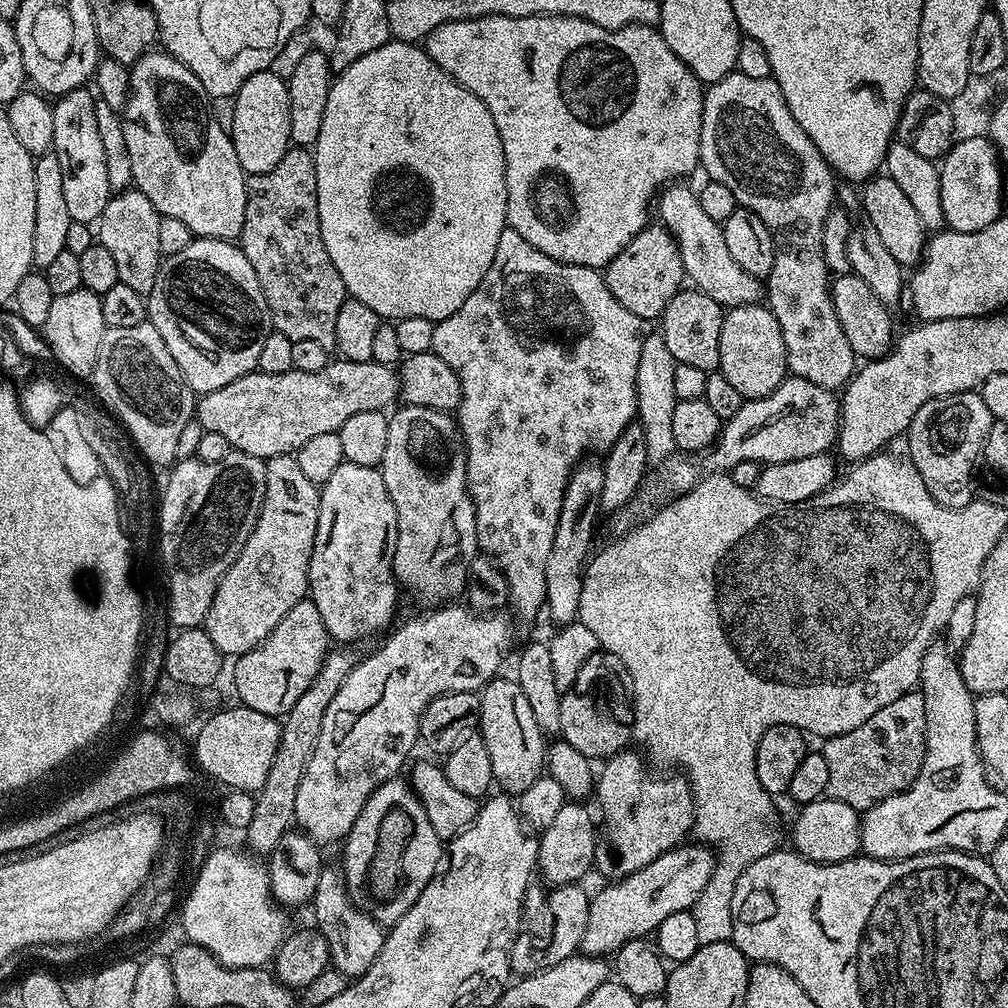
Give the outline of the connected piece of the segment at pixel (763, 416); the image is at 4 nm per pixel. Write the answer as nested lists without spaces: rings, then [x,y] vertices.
[[[789,375],[770,394],[757,400],[745,400],[742,410],[734,414],[734,418],[723,421],[720,437],[711,449],[713,469],[731,470],[738,462],[754,462],[761,466],[781,464],[794,458],[810,458],[810,454],[822,454],[837,443],[840,434],[840,401],[837,393],[831,388],[814,386],[814,382],[806,382],[806,378]]]

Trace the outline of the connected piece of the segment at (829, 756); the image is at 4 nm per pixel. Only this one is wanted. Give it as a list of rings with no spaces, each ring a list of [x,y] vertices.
[[[919,691],[907,692],[902,698],[894,698],[890,706],[882,706],[878,714],[866,718],[862,726],[854,726],[846,734],[829,736],[823,741],[822,751],[826,758],[826,766],[830,770],[830,782],[827,795],[838,802],[846,802],[846,806],[854,806],[863,814],[878,802],[890,798],[894,794],[904,792],[912,787],[918,778],[924,761],[926,746],[926,706]]]

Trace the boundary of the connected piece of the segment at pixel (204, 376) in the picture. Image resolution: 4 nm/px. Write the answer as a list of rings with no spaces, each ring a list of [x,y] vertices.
[[[201,236],[179,254],[161,259],[154,290],[146,298],[147,323],[162,334],[166,350],[178,362],[182,378],[193,393],[222,390],[248,372],[257,371],[262,342],[273,331],[258,274],[239,243]]]

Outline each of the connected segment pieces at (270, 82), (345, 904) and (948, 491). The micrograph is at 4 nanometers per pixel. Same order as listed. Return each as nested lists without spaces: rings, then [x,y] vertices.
[[[270,70],[255,72],[242,82],[236,91],[234,102],[234,126],[231,134],[234,154],[249,177],[266,174],[282,162],[287,154],[292,135],[290,134],[290,94],[288,86],[278,74]]]
[[[328,866],[321,867],[318,878],[318,890],[312,895],[310,909],[316,915],[314,926],[326,938],[330,946],[331,967],[340,971],[347,978],[360,976],[378,958],[378,950],[382,950],[382,942],[386,935],[381,924],[353,904],[344,887],[344,878],[339,871],[336,872]]]
[[[973,390],[934,398],[914,414],[906,433],[908,452],[926,490],[944,508],[964,508],[974,499],[972,467],[985,451],[984,440],[993,422],[981,393]]]

